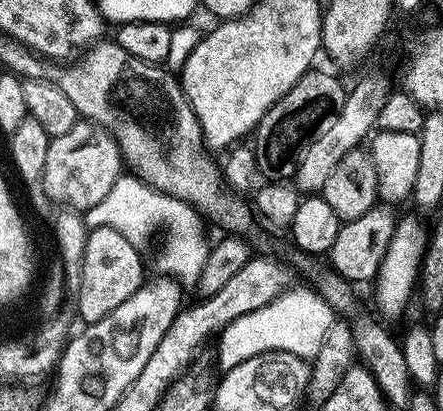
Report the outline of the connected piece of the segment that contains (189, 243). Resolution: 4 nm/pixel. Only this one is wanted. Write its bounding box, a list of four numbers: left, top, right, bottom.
[84,173,210,293]

